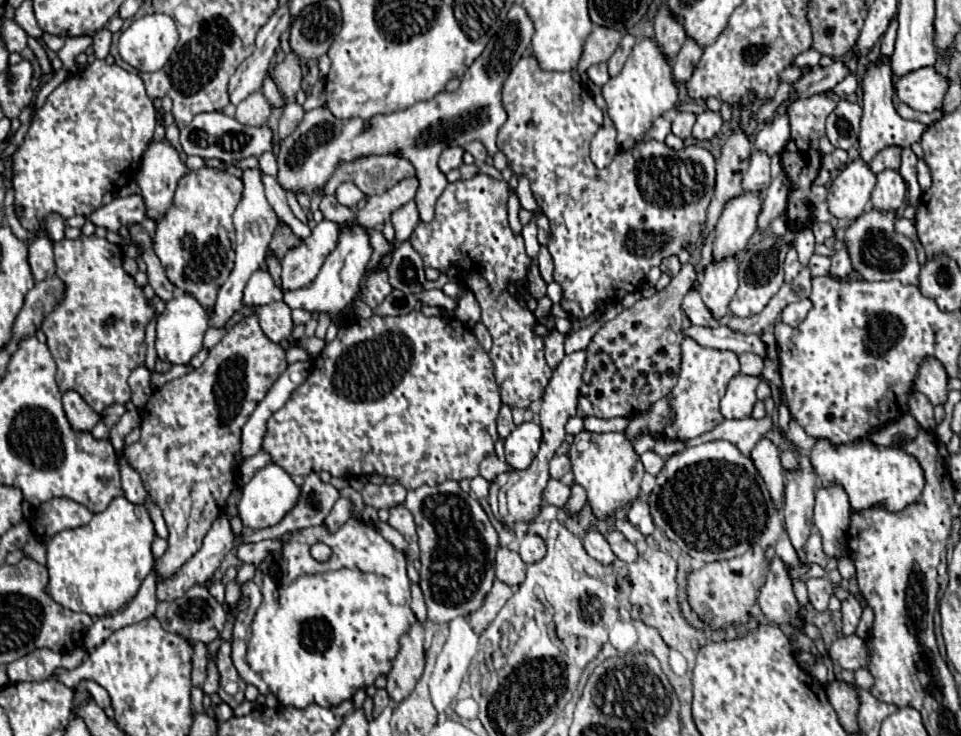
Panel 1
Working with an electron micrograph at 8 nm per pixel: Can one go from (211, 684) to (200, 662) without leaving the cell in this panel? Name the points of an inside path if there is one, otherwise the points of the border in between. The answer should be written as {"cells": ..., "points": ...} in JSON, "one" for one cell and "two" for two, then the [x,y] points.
{"cells":"two","points":[[202,687],[205,683],[205,680],[207,679],[207,668],[211,656]]}

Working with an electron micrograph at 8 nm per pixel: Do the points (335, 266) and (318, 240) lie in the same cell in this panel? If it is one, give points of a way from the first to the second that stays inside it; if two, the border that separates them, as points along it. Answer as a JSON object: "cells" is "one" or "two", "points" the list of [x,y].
{"cells":"two","points":[[284,292],[297,291],[299,288],[304,288],[313,283],[313,280],[319,275],[325,260],[328,259],[329,254],[337,247],[345,226]]}

